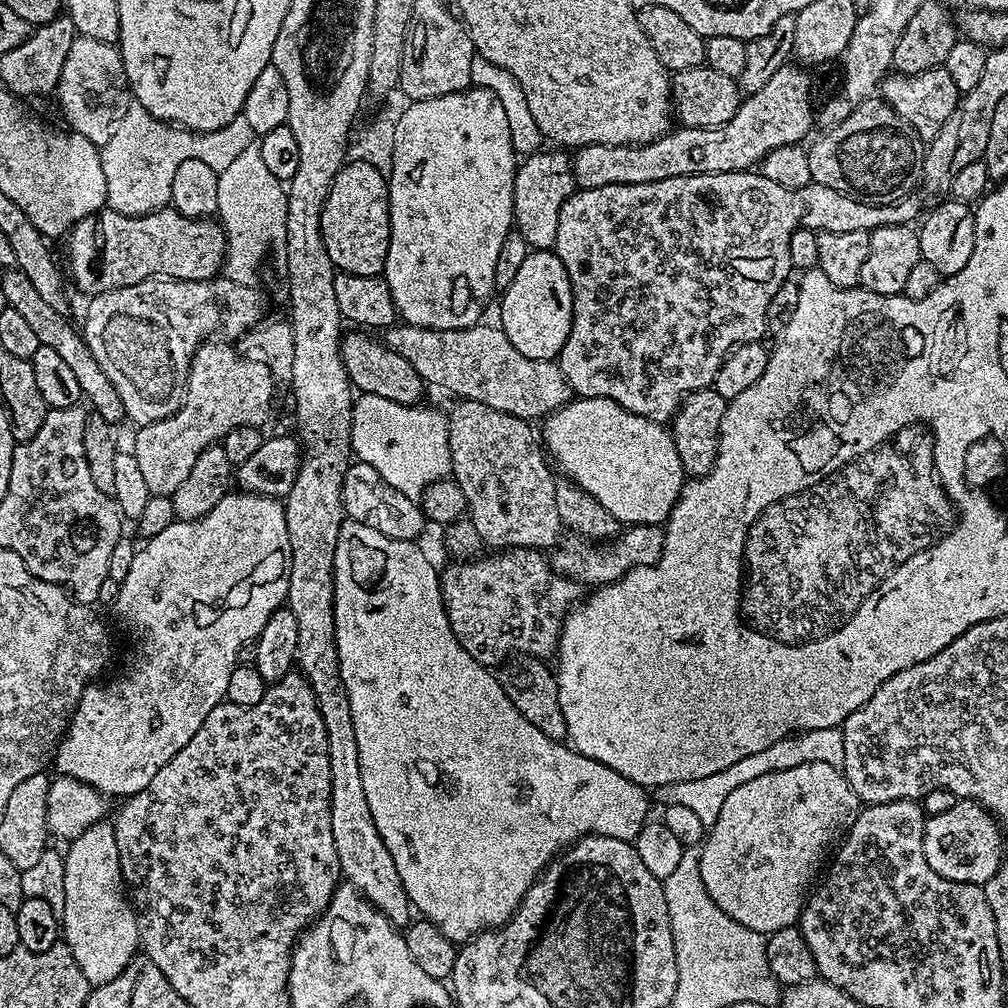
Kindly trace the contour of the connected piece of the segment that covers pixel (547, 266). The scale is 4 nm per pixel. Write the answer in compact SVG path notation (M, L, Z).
M552 250L529 251L514 282L503 289L498 327L510 338L514 350L531 360L556 360L572 325L572 287L566 266Z

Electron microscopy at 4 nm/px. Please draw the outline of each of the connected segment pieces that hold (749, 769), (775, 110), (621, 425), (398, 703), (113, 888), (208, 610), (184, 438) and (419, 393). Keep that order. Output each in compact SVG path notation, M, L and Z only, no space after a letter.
M843 727L827 728L826 730L806 730L791 736L783 736L774 746L766 746L766 750L758 750L758 754L749 754L738 762L726 766L718 774L710 774L706 778L694 778L690 782L674 782L663 784L655 789L654 800L660 806L677 804L688 807L704 824L705 829L712 828L718 822L718 813L722 810L722 802L726 802L738 786L751 782L754 778L762 778L762 774L770 774L778 770L788 770L790 766L802 766L802 762L826 762L826 766L843 769L846 762L846 742Z
M796 62L783 64L774 78L762 86L762 90L741 99L738 114L734 114L730 122L717 128L676 126L649 144L591 144L575 149L571 161L577 189L662 182L662 178L755 169L764 156L770 154L770 150L809 139L808 131L812 128L812 80L803 70Z
M610 398L573 399L543 424L543 447L564 471L561 473L589 492L621 525L663 525L667 521L686 477L665 425L642 418Z
M348 520L342 526L334 554L336 645L342 682L350 698L350 718L354 718L354 738L358 738L358 770L362 770L362 791L366 793L366 803L370 805L374 826L378 826L378 834L382 834L382 842L386 842L386 850L390 850L394 866L398 866L398 878L402 878L402 886L406 886L408 901L413 909L423 919L438 926L438 930L442 930L446 938L463 942L507 922L516 913L520 899L528 893L540 873L565 848L575 844L583 836L609 836L635 841L642 826L649 823L650 796L642 785L622 778L618 770L610 770L610 766L602 766L602 762L586 758L575 748L550 738L545 732L538 730L538 726L522 718L518 706L514 706L514 702L506 698L506 690L502 690L499 679L484 665L470 658L470 654L466 654L466 650L452 633L444 609L444 595L440 589L441 573L438 568L436 572L435 566L428 561L427 554L418 545L419 543L411 540L386 538L386 534L374 530L368 524L359 524L356 520Z
M101 822L82 830L78 838L68 845L68 852L63 853L66 866L66 902L62 917L62 940L67 944L74 962L78 962L78 970L86 974L89 985L95 986L114 982L128 963L134 959L140 948L140 931L135 911L126 895L124 875L120 869L118 858L118 838L116 829L111 823Z
M236 490L229 491L228 495L222 498L222 502L218 502L218 506L214 506L214 510L210 510L210 514L206 514L202 519L177 519L170 526L166 526L162 534L147 537L144 545L141 543L136 549L134 562L130 562L130 574L126 574L126 578L121 582L114 605L117 618L128 627L129 634L133 636L132 657L129 658L128 665L121 670L117 680L112 680L109 684L93 682L88 685L74 710L68 728L64 731L64 737L60 739L60 745L56 747L55 771L78 782L86 782L108 798L127 798L150 786L150 778L154 778L154 774L158 774L158 770L162 770L162 766L166 766L166 762L170 762L170 758L174 758L174 754L178 754L178 750L182 750L182 746L186 746L186 742L190 742L194 734L198 734L198 726L206 722L206 714L210 714L210 710L214 710L214 706L218 706L225 699L230 674L237 665L238 650L251 645L260 635L262 626L270 622L274 610L281 608L287 601L289 586L290 534L286 534L286 514L283 503L269 496L250 496Z
M216 343L201 344L192 359L180 409L170 418L141 424L135 429L136 441L130 444L130 450L138 458L138 467L151 495L172 497L190 475L202 450L219 445L230 430L243 424L263 429L272 416L272 371L265 364L236 353L228 345L231 343Z
M348 330L343 333L340 342L342 362L346 366L348 381L357 393L378 398L390 398L390 402L419 405L426 391L424 379L402 358L400 352L384 345L383 339L374 337L364 330Z

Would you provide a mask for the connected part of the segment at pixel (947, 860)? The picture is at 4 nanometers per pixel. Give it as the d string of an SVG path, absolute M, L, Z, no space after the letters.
M957 799L956 804L937 816L929 816L924 821L924 849L926 862L930 862L930 870L934 874L942 874L942 878L950 878L954 882L963 884L979 884L983 886L987 880L994 878L1000 865L1000 859L1006 855L1004 836L997 819L988 809L974 800Z

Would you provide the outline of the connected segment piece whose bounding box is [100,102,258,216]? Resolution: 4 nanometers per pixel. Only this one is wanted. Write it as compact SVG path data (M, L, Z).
M134 102L126 110L122 122L118 122L118 130L114 130L110 142L100 148L102 174L106 174L107 207L127 216L145 216L169 207L174 173L186 158L198 158L198 162L206 162L210 170L219 173L231 165L257 136L242 114L213 132L193 132L166 120L156 120L141 104Z

